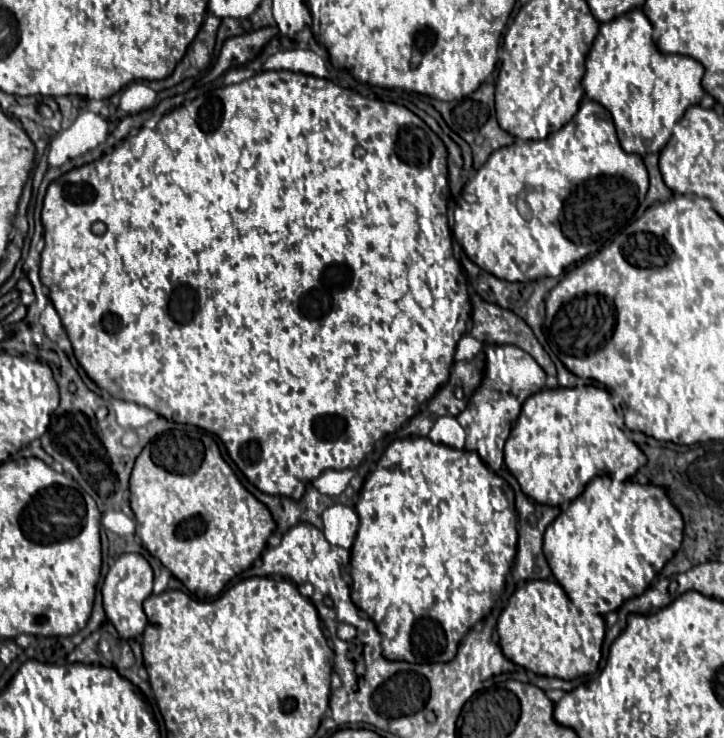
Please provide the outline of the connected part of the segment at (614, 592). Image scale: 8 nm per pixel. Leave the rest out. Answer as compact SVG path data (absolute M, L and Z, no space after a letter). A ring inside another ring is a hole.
M596 478L586 486L586 490L572 502L572 506L562 512L548 528L544 534L544 554L548 558L548 564L552 568L554 578L548 578L552 582L558 582L570 602L572 608L578 610L584 618L600 616L604 620L604 637L606 633L606 623L604 617L612 610L618 610L628 598L640 596L650 582L654 580L652 576L658 576L664 564L678 552L682 544L682 530L684 522L682 516L678 514L676 506L670 502L666 496L664 488L660 486L642 486L636 482L624 482L618 486L608 484L608 478ZM608 522L616 534L616 538L608 538Z

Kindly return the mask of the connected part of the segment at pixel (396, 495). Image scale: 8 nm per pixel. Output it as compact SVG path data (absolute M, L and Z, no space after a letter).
M414 436L406 440L396 440L382 454L376 470L370 474L366 484L360 490L356 502L360 530L350 550L350 568L352 568L352 586L350 596L352 602L364 610L370 620L376 624L382 636L382 654L386 660L400 660L410 664L428 664L428 662L450 662L456 656L458 644L462 636L482 618L486 618L494 606L496 596L504 590L506 574L512 568L518 548L518 530L516 530L516 508L514 508L514 492L506 486L506 482L496 476L480 458L470 450L456 450L444 444L434 444L424 436Z

